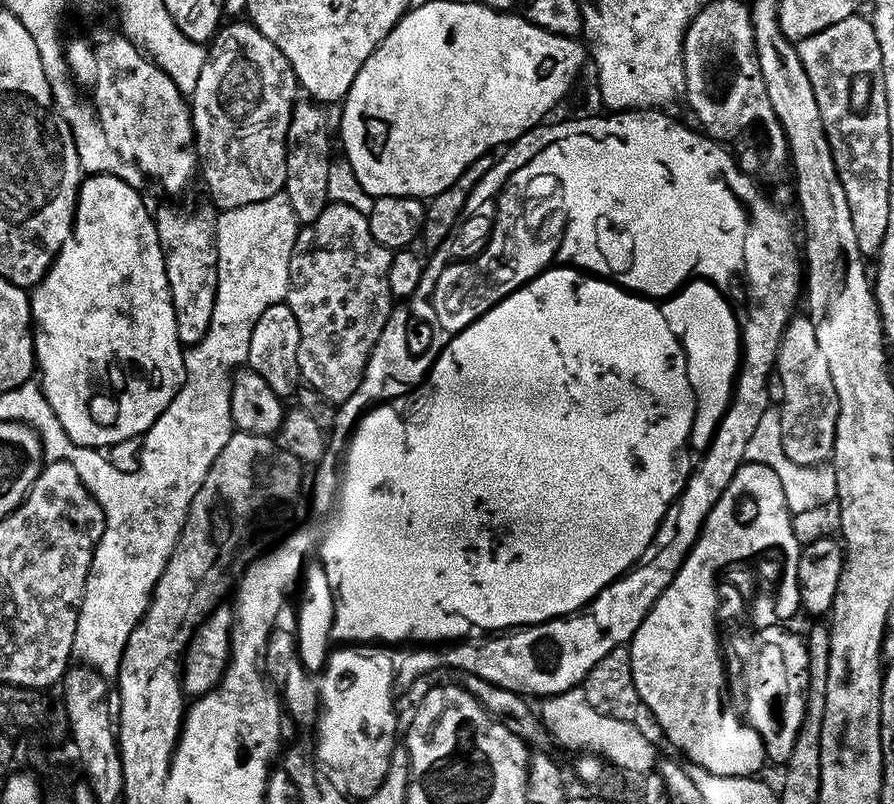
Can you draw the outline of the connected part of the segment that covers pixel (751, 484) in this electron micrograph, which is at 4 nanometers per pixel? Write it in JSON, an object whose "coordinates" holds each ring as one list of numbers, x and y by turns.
{"coordinates":[[741,464,730,486,726,486,726,490,720,495,720,501,712,507,712,513,704,521,703,529,684,559,674,582,648,611,647,618,636,631,630,645,632,677,641,705,652,711,657,726,678,751,685,752,691,763,702,766,702,770,715,776,756,778,761,775,760,771,764,764,769,763,769,759,767,748,756,729,743,719,740,721,741,713,726,703,729,673,718,659,718,654,722,651,718,646,718,638,712,636,712,572,716,572,720,564,728,564,728,560,740,560,740,556,752,556,752,552,760,552,768,548,768,544,793,545,796,532,792,529,792,520,794,521,794,516,788,510,786,494,782,490,778,474,774,474,774,470,764,464]]}

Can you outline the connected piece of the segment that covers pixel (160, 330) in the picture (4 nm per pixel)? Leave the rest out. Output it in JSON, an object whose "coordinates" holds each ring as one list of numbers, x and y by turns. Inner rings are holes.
{"coordinates":[[88,176,81,183,76,197,76,220,72,224,72,236,57,256,48,275,36,285,31,293,32,318,34,321,34,339,36,341,36,362,38,380,44,390,44,397,50,402,62,430,80,448,107,450,118,442,140,440,147,436,150,429,162,418,182,384,182,365,185,353,176,330,176,315,172,305,170,286,166,278,164,251,160,248,160,239,156,233,156,222,153,213,148,213,141,193,130,187,117,176]]}

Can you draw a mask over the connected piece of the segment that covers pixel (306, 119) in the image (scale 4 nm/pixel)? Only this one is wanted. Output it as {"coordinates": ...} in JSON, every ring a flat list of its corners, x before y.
{"coordinates":[[297,103,292,110,292,120,287,132,286,182,283,190,296,219,304,226,317,220,329,203,328,174,334,163,332,140,328,137,328,120,324,117,325,109,315,103,307,103]]}

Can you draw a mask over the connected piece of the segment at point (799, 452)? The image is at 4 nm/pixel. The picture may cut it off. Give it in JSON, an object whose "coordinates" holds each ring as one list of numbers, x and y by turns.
{"coordinates":[[797,315,778,341,774,376,780,379,780,388,784,391,784,405,778,408,784,456,800,468,827,465,836,455,840,399,838,390,834,390,834,378,830,378,830,366,826,366,826,358,822,358,822,350,818,350,818,334,814,334,807,315]]}

